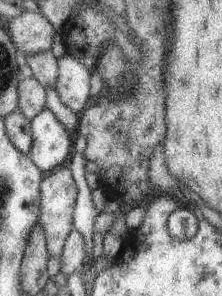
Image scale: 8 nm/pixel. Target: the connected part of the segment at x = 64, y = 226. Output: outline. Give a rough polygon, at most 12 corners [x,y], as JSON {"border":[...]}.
{"border":[[70,167],[41,183],[39,223],[61,259],[74,230],[78,184]]}

